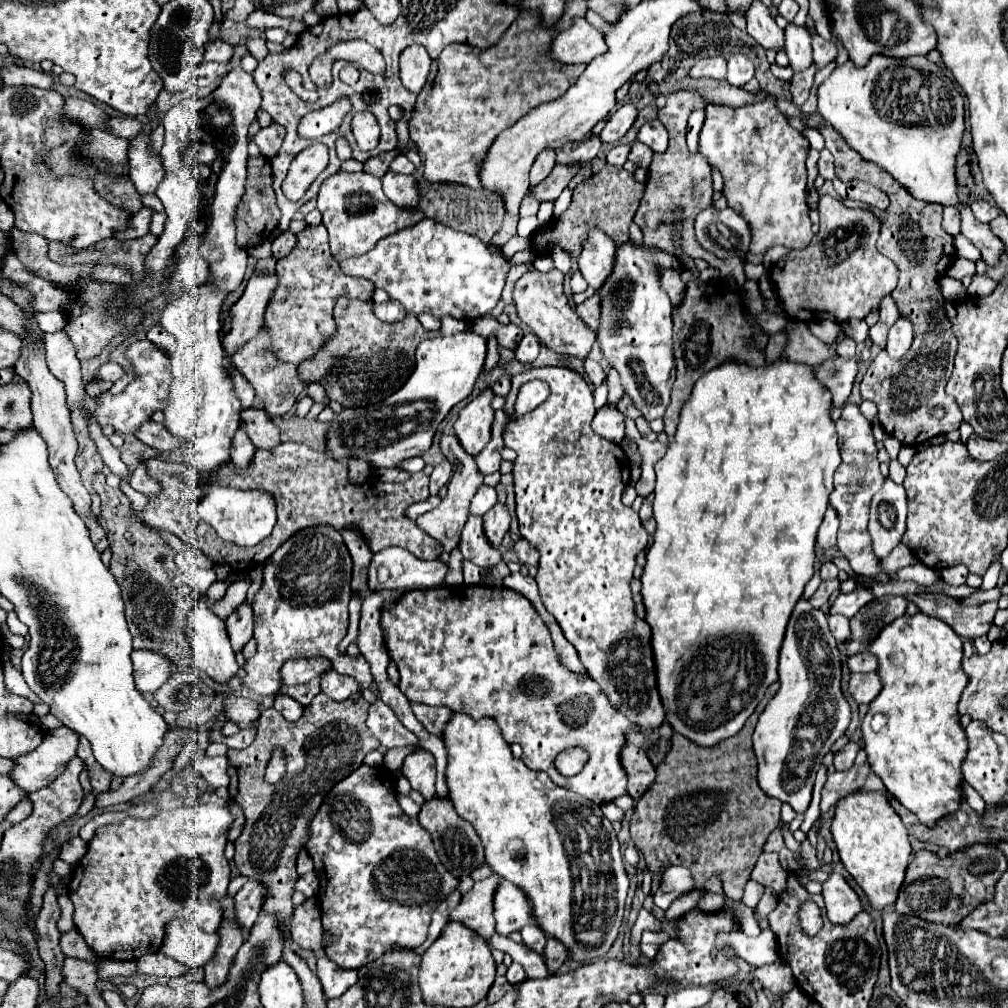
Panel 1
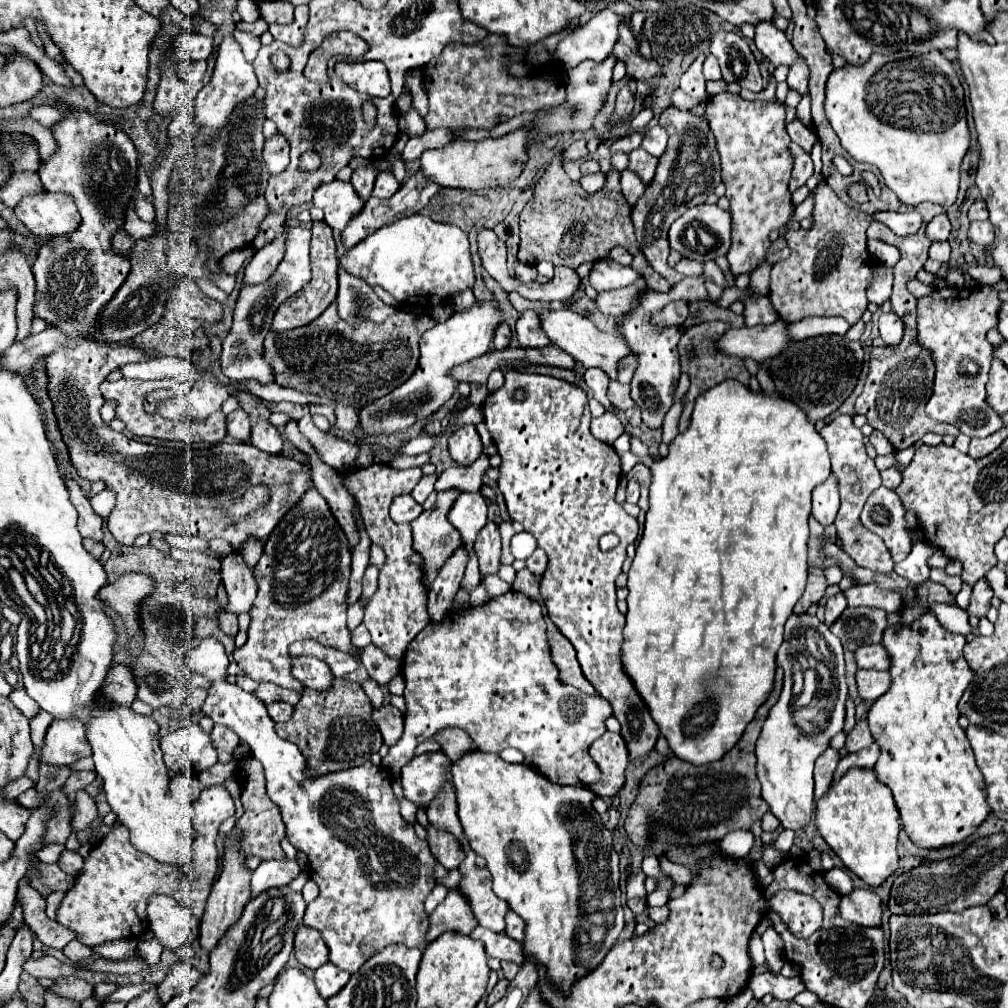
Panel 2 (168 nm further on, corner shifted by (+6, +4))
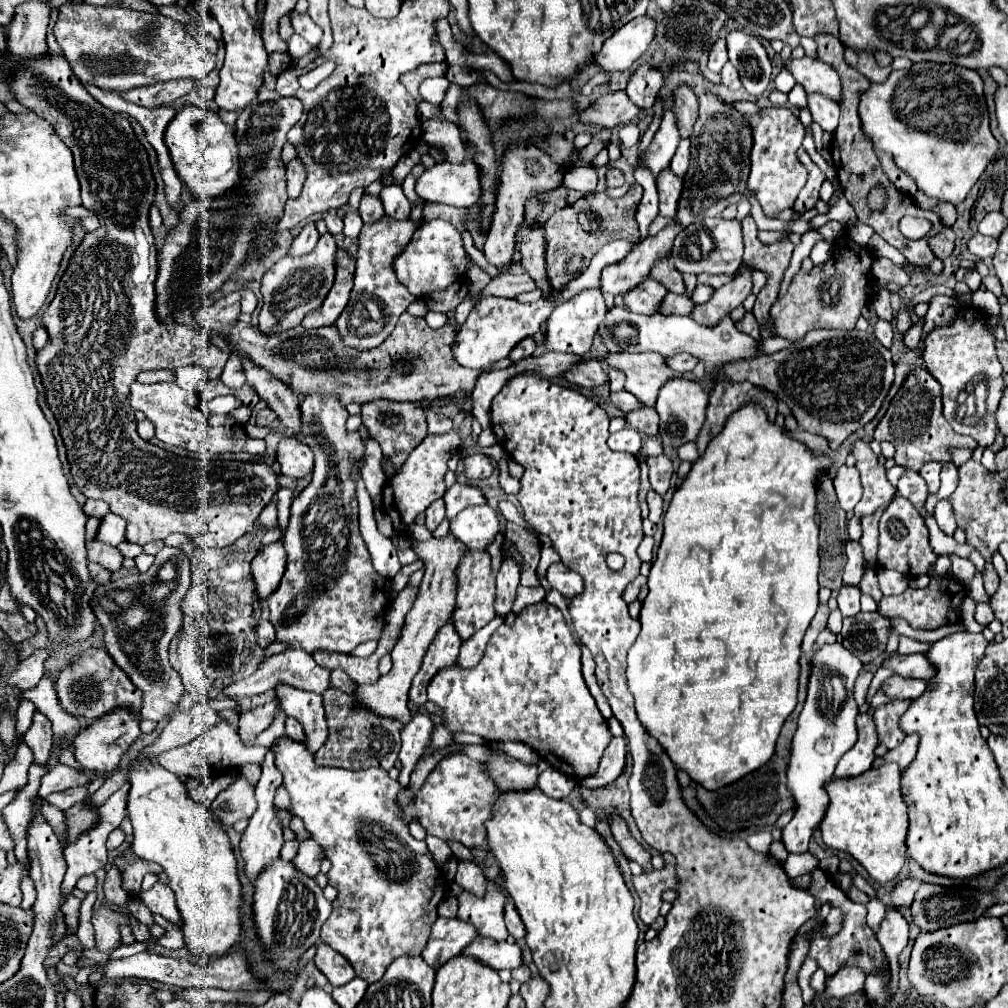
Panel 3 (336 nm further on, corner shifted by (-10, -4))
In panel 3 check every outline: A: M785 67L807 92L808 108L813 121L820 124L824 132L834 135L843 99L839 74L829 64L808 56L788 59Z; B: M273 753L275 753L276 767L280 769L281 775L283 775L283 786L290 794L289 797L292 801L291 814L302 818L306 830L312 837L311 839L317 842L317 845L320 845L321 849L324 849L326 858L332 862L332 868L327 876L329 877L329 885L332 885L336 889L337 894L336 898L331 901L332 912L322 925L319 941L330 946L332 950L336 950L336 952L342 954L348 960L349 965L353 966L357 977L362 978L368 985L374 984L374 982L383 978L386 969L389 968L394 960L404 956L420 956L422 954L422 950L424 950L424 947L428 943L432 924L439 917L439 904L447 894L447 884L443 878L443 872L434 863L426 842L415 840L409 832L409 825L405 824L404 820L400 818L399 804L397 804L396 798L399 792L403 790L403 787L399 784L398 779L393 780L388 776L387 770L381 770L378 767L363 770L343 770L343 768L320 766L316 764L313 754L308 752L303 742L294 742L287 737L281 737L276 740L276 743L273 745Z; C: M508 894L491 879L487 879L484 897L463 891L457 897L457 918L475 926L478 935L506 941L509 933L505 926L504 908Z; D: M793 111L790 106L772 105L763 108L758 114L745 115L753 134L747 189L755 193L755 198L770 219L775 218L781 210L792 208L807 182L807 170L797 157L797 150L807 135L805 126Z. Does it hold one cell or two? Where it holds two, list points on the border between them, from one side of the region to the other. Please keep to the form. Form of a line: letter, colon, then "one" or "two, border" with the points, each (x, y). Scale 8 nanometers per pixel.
A: two, border (807, 93), (821, 93), (839, 105)
B: one
C: one
D: one

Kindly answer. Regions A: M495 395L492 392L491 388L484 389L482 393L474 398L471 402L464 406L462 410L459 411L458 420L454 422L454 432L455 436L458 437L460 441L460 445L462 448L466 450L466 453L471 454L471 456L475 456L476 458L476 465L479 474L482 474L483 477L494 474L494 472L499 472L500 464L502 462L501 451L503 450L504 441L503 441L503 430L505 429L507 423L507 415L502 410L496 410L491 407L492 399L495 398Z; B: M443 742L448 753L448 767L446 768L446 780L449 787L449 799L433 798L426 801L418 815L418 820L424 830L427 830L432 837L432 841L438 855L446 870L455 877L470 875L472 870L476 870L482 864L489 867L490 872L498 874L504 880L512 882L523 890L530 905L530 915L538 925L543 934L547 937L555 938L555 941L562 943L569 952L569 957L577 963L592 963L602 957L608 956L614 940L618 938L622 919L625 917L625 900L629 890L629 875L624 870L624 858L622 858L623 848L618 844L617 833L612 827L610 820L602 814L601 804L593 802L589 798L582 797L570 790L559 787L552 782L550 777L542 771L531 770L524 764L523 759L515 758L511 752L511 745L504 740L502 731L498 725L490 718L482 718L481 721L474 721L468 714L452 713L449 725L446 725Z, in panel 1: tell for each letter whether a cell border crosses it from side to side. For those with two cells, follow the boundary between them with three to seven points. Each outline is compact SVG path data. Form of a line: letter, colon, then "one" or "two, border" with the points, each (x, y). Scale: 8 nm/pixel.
A: two, border (494, 411), (493, 418), (490, 421), (490, 439), (475, 457)
B: two, border (449, 798), (455, 811), (469, 823), (481, 841), (485, 863)

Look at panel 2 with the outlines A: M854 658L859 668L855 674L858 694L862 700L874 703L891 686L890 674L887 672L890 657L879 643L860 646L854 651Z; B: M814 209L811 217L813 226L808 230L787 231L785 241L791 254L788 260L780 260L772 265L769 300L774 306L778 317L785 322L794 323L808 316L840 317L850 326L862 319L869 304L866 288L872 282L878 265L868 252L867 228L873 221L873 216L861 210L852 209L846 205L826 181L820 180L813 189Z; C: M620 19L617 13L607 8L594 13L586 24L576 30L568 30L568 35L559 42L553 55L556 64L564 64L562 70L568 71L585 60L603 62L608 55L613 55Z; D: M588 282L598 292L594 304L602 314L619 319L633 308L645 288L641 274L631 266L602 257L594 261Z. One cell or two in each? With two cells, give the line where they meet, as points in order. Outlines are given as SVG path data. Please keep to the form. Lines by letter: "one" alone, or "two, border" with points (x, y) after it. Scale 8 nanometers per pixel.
A: two, border (859, 669), (873, 668), (886, 671)
B: one
C: one
D: two, border (641, 280), (639, 279), (629, 285), (611, 290), (603, 290), (598, 293)

